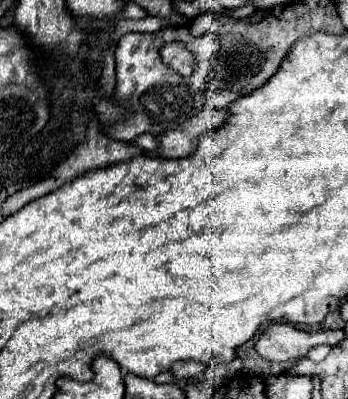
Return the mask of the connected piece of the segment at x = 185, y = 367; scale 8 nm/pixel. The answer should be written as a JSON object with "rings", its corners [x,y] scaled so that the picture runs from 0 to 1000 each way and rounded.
{"rings":[[[520,905],[520,910],[503,910],[491,920],[491,935],[509,945],[509,950],[543,950],[543,945],[560,945],[572,935],[589,930],[589,915],[572,910],[572,905]]]}

